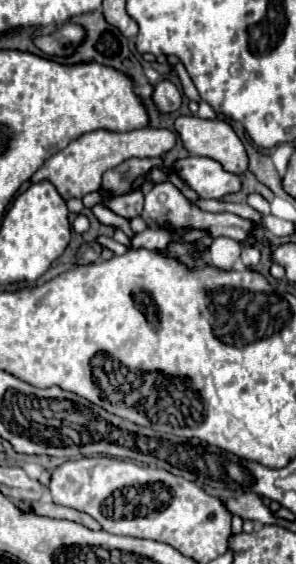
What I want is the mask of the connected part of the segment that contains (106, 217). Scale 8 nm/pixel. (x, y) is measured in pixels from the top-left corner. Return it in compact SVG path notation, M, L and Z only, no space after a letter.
M104 203L94 205L94 215L96 215L96 219L98 219L100 223L104 223L104 225L108 225L108 227L121 229L129 238L132 238L135 235L131 230L128 219L124 219L124 217L120 217L120 215L116 215L116 213L114 213L110 207L106 207Z

